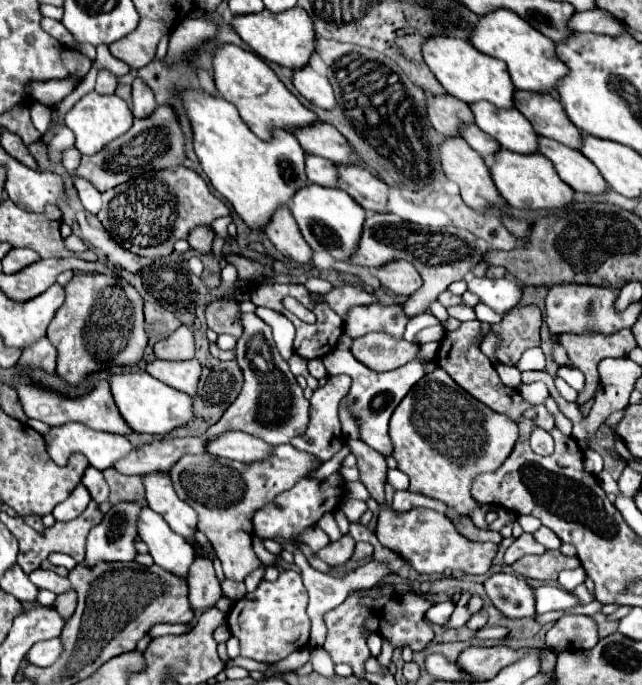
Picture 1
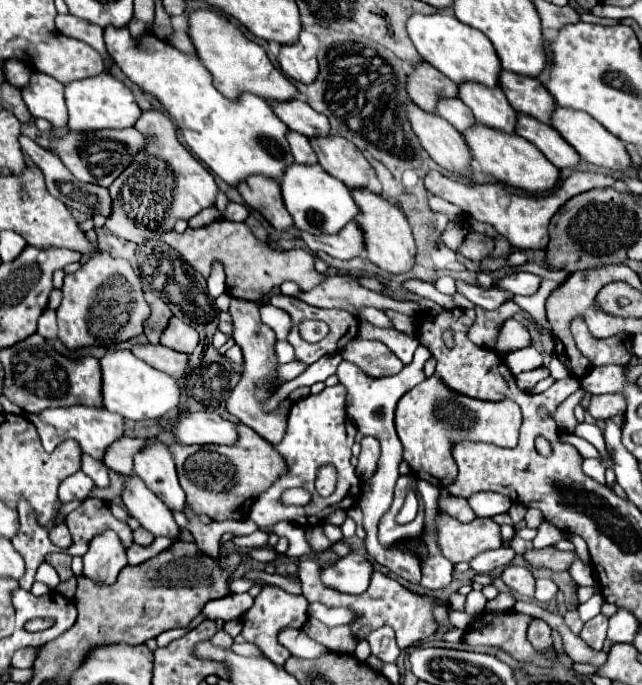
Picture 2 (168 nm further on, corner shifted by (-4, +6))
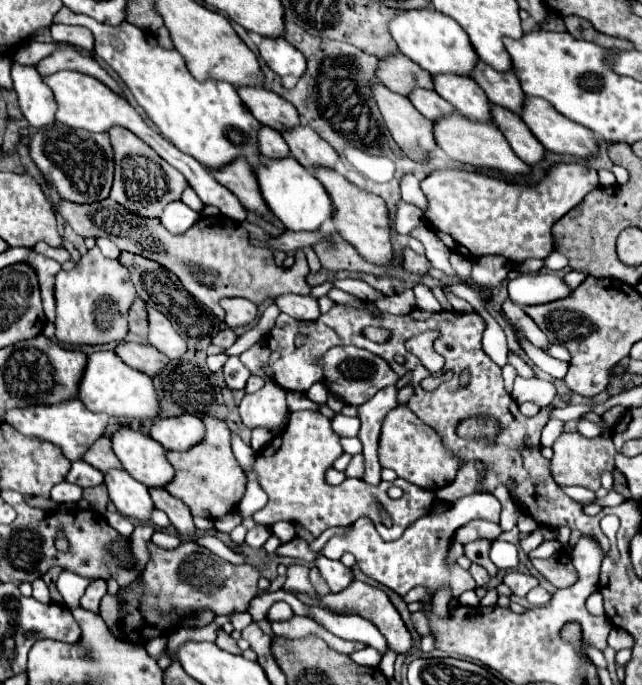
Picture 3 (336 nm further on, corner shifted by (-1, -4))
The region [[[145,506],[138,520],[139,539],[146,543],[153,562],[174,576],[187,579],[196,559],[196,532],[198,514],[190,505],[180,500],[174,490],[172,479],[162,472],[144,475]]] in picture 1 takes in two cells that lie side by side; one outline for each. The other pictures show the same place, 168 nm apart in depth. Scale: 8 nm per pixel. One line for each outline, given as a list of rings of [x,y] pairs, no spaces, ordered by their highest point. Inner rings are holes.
[[[152,472],[144,475],[144,486],[145,506],[160,514],[172,531],[196,549],[198,514],[177,496],[172,479],[162,472]]]
[[[147,506],[140,512],[138,535],[146,543],[153,562],[159,568],[187,579],[193,560],[196,559],[195,548],[183,536],[172,531],[160,514]]]

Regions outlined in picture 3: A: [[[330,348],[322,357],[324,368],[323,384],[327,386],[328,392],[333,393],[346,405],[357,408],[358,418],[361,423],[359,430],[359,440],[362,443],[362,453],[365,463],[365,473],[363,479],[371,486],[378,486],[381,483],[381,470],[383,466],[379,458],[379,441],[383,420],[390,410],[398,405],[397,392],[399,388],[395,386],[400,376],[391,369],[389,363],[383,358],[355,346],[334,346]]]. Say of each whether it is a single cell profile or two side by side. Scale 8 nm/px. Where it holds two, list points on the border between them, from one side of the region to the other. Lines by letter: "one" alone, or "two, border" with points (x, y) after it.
A: two, border (394, 385), (386, 385), (364, 402), (354, 406)

